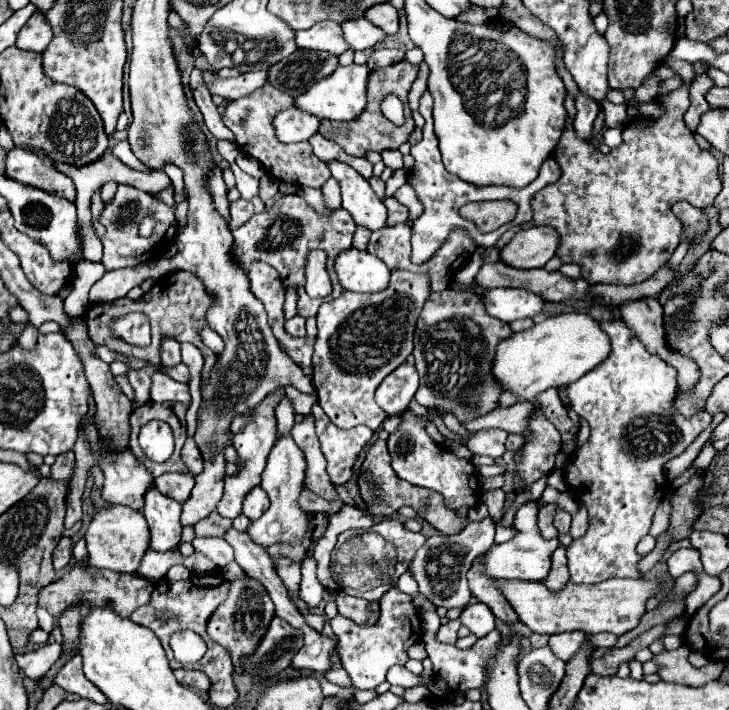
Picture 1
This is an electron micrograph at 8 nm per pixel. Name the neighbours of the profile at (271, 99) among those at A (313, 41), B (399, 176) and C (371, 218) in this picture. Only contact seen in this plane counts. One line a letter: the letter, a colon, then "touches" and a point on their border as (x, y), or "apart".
A: apart
B: apart
C: touches (327, 168)

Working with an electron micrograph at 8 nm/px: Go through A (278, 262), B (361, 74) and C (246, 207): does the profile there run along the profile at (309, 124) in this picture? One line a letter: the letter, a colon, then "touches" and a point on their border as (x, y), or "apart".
A: apart
B: touches (307, 112)
C: apart

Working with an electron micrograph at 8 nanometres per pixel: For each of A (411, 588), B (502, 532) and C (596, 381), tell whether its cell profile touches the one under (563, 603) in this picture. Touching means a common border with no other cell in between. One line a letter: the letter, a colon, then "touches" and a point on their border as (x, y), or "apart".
A: apart
B: apart
C: touches (608, 580)

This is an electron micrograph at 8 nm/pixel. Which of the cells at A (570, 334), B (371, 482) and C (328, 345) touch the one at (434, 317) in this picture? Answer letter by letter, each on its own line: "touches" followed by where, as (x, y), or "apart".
A: touches (492, 360)
B: apart
C: touches (416, 322)

